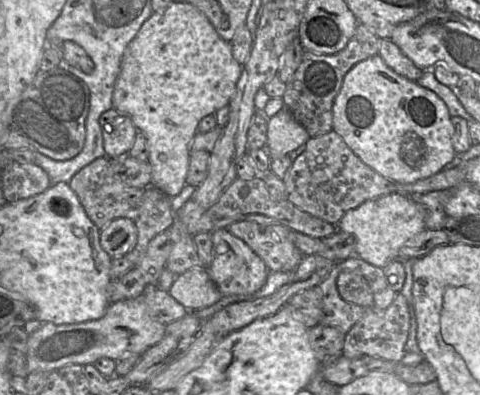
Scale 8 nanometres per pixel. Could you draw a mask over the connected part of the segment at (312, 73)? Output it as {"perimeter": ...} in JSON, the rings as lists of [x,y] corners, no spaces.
{"perimeter":[[[359,24],[347,45],[335,54],[304,51],[293,78],[283,95],[285,108],[307,131],[310,137],[333,130],[333,104],[347,72],[358,62],[379,53],[380,39],[367,26]]]}

